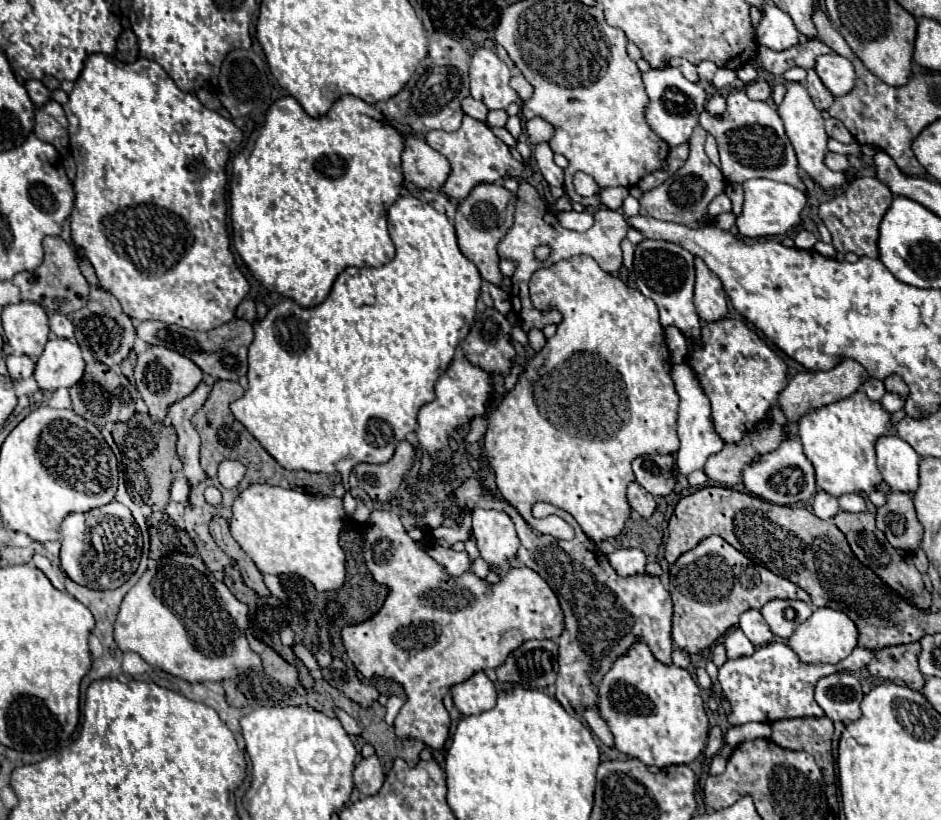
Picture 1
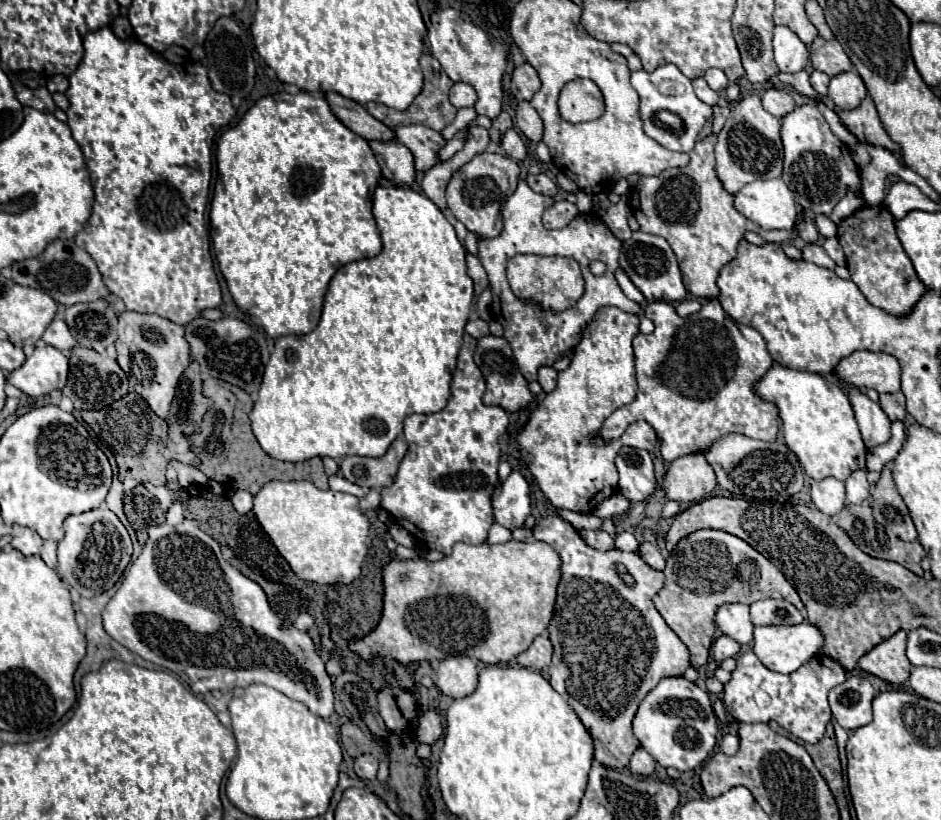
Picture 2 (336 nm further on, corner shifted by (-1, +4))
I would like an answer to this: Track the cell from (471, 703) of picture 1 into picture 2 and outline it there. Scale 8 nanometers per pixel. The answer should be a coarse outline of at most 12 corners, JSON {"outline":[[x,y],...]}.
{"outline":[[468,655],[442,659],[434,685],[452,699],[476,689]]}

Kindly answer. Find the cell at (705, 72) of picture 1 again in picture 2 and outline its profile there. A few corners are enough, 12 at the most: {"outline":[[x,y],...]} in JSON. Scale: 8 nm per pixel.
{"outline":[[708,69],[704,79],[714,91],[730,83],[720,69]]}

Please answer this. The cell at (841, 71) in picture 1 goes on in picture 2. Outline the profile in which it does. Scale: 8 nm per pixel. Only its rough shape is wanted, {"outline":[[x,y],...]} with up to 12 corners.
{"outline":[[856,71],[832,77],[828,97],[844,111],[866,97]]}

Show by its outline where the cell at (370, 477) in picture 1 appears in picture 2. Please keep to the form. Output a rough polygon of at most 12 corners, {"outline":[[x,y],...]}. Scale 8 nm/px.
{"outline":[[396,437],[382,457],[344,457],[340,473],[368,489],[392,485],[408,449]]}

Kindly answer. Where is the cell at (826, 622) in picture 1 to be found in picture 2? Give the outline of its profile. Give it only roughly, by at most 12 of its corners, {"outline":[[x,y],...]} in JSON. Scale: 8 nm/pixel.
{"outline":[[810,623],[754,627],[752,651],[770,671],[792,673],[824,637]]}

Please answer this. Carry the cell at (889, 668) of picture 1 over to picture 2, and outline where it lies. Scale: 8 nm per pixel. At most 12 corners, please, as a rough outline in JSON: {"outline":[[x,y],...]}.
{"outline":[[906,631],[878,643],[858,667],[892,685],[912,669],[904,653]]}

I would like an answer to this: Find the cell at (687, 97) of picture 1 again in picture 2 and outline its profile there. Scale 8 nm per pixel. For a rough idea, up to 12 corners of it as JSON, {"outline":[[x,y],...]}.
{"outline":[[676,65],[634,71],[646,135],[692,151],[712,107]]}

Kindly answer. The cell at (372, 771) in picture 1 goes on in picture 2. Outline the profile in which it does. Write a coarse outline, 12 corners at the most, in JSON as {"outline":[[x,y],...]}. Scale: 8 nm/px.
{"outline":[[374,755],[354,759],[360,779],[376,779],[378,759]]}

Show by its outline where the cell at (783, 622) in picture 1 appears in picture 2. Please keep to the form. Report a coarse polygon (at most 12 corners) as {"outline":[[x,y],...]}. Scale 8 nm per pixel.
{"outline":[[788,601],[750,605],[754,625],[798,625],[804,615]]}

